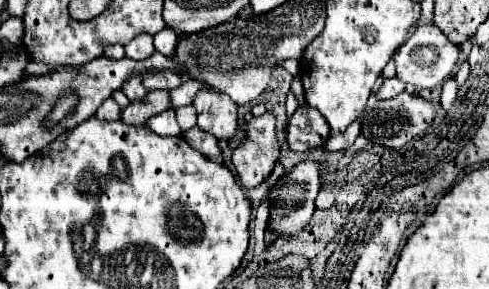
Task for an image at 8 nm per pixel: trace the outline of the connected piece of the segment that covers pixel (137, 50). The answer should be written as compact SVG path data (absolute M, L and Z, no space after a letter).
M139 34L139 36L135 36L135 40L131 40L125 46L125 56L131 58L131 60L145 60L153 52L155 52L153 36L149 36L149 34Z

